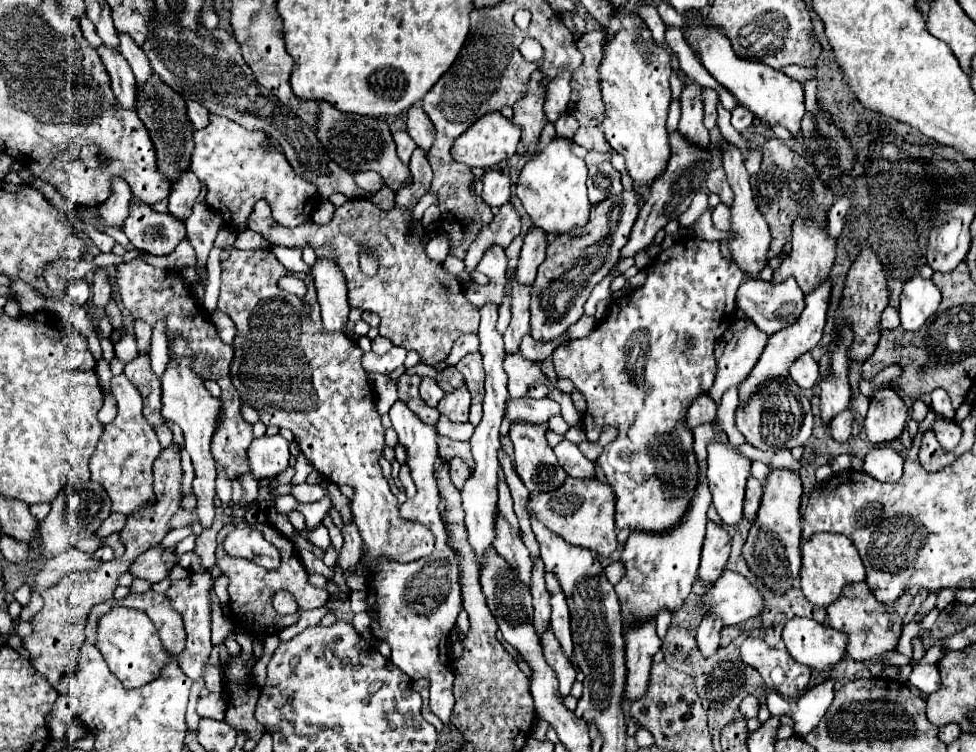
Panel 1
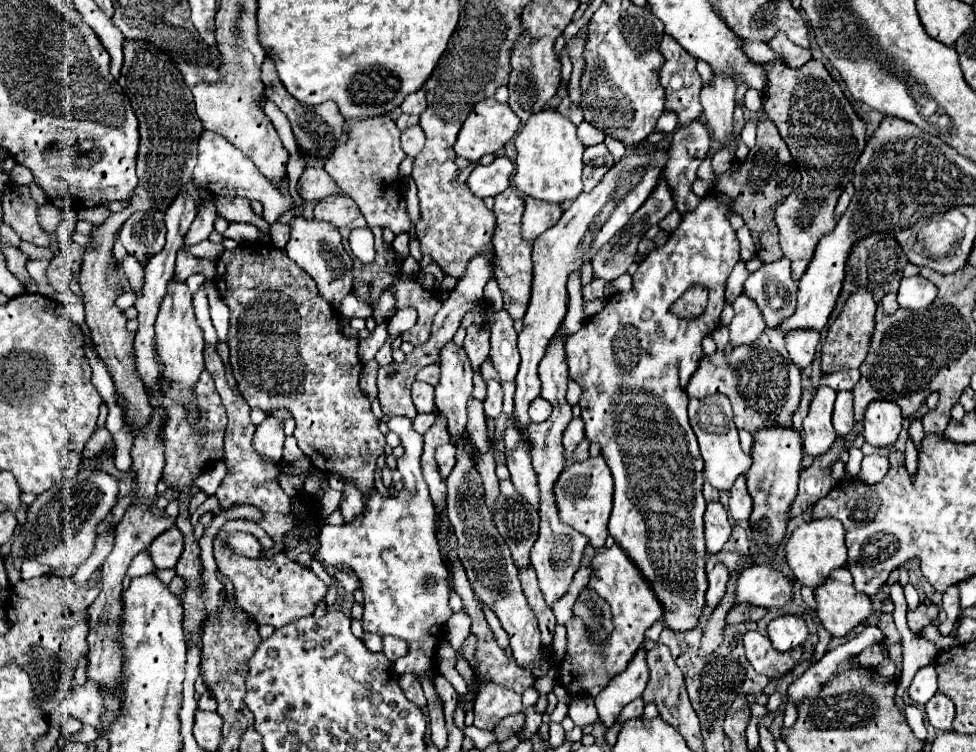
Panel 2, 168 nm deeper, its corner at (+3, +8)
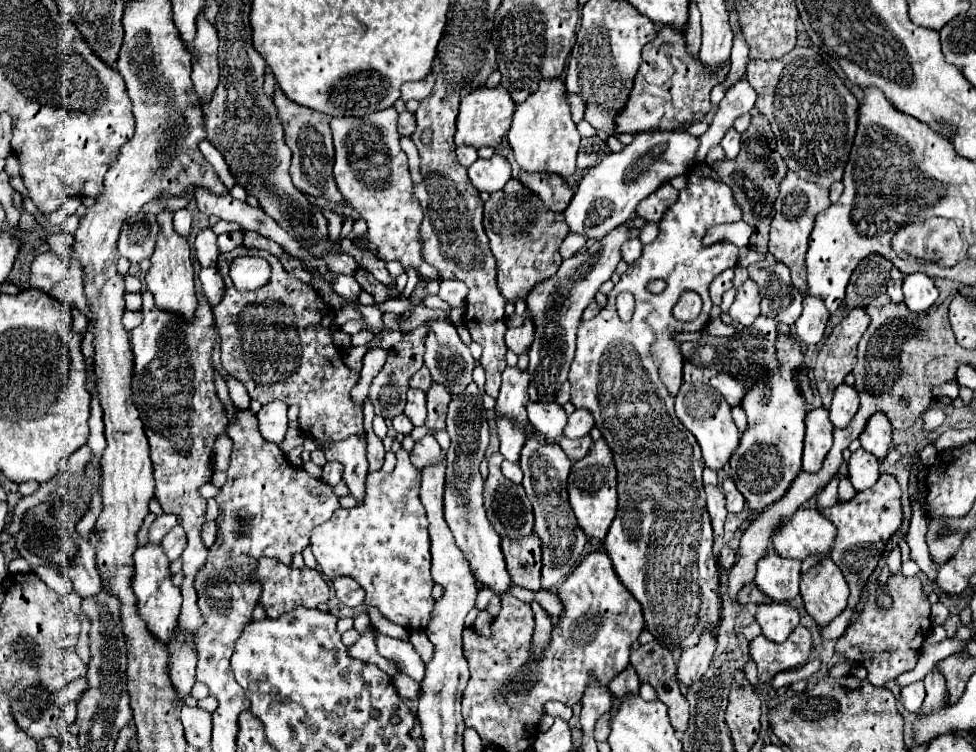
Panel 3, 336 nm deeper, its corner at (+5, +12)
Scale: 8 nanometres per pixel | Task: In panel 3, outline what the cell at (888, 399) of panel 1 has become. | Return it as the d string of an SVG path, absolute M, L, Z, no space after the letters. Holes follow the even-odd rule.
M872 415L866 429L858 437L864 451L878 457L878 461L884 461L888 455L888 449L892 445L892 427L886 419L886 415Z

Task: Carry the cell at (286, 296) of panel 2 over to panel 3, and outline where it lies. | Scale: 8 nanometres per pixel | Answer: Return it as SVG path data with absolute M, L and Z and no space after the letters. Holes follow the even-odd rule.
M238 247L230 253L224 253L218 257L218 271L224 279L226 293L222 301L212 307L214 311L214 325L216 333L220 335L222 345L222 367L228 375L232 375L236 381L240 381L246 389L250 399L264 403L270 403L274 399L282 399L288 405L300 407L300 429L318 439L322 445L328 441L342 441L350 435L362 435L362 407L354 405L350 399L350 389L358 383L358 373L348 369L342 361L342 353L334 347L332 335L328 327L334 321L334 311L322 301L322 297L308 285L304 285L300 279L296 279L292 273L286 273L280 265L280 261L268 253L258 249L246 249ZM236 255L258 255L264 257L272 267L270 283L256 291L236 291L232 285L232 279L228 275L228 267Z

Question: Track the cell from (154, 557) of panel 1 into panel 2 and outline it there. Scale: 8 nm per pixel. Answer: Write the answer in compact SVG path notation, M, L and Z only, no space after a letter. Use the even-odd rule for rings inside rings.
M176 525L166 529L162 535L158 535L150 547L146 549L150 559L154 561L156 569L170 569L176 567L180 555L184 549L184 537Z

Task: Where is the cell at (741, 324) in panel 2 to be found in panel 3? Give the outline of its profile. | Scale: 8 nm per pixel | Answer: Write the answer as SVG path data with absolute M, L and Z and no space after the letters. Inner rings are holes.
M746 279L746 283L738 289L736 301L730 305L730 317L740 325L752 325L754 319L760 315L760 289L752 279Z

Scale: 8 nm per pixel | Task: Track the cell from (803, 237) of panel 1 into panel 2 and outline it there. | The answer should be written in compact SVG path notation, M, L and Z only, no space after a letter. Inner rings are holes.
M810 59L798 69L784 67L780 61L770 61L764 69L768 73L770 87L764 95L762 107L776 123L802 175L800 189L776 209L780 247L784 257L792 261L792 279L798 281L812 261L818 239L836 227L832 213L840 193L852 179L858 155L864 151L866 127L822 61Z

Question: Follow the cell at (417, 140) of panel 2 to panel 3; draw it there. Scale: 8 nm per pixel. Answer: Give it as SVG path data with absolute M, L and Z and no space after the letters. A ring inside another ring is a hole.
M398 99L398 101L394 103L394 107L396 107L396 111L398 111L398 133L404 135L404 137L410 137L410 135L414 133L414 129L416 129L414 115L406 109L406 105L404 105L402 99Z

